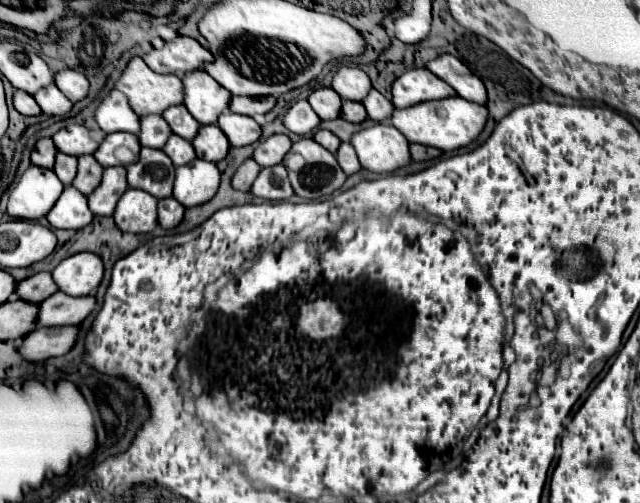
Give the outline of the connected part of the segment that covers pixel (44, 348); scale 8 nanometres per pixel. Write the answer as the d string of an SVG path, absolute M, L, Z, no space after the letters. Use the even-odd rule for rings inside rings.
M61 326L61 328L35 328L29 332L17 352L29 362L43 362L53 356L63 356L71 350L77 338L75 326Z

